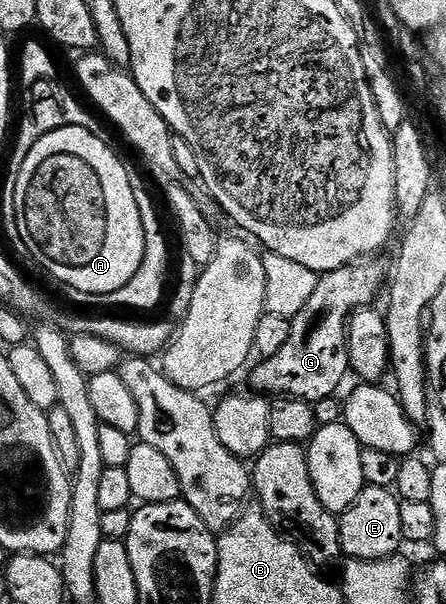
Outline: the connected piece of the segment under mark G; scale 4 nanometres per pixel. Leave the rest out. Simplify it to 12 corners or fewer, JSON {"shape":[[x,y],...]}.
{"shape":[[375,262],[322,274],[252,387],[312,403],[349,377],[347,323],[381,293]]}

